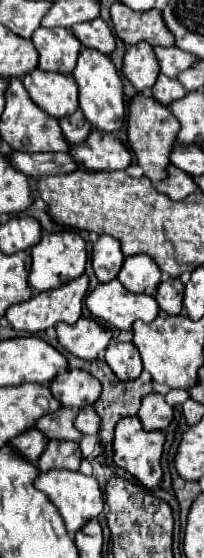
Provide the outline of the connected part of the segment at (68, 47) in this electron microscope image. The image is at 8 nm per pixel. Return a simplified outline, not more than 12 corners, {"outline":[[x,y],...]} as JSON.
{"outline":[[39,26],[31,42],[39,70],[71,74],[81,42],[71,30]]}

